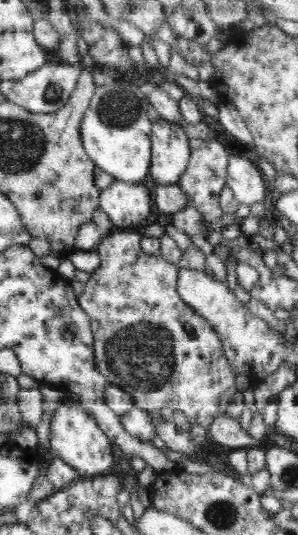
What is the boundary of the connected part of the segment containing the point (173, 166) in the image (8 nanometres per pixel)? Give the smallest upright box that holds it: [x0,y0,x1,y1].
[150,117,190,185]

